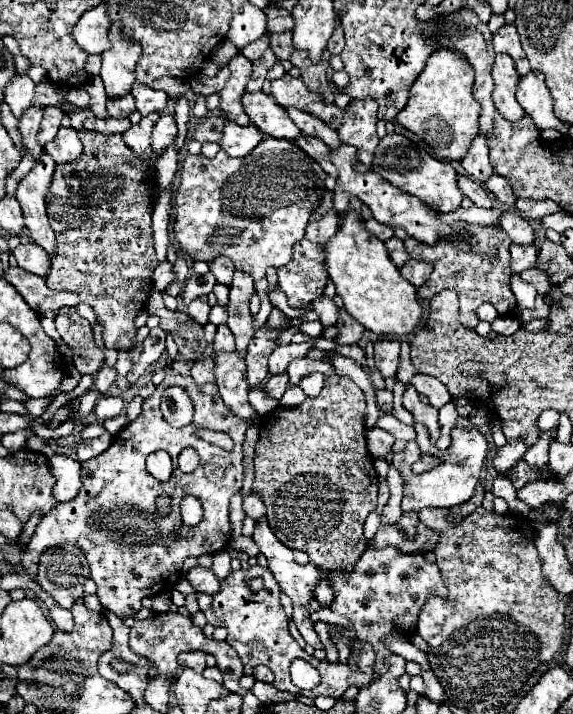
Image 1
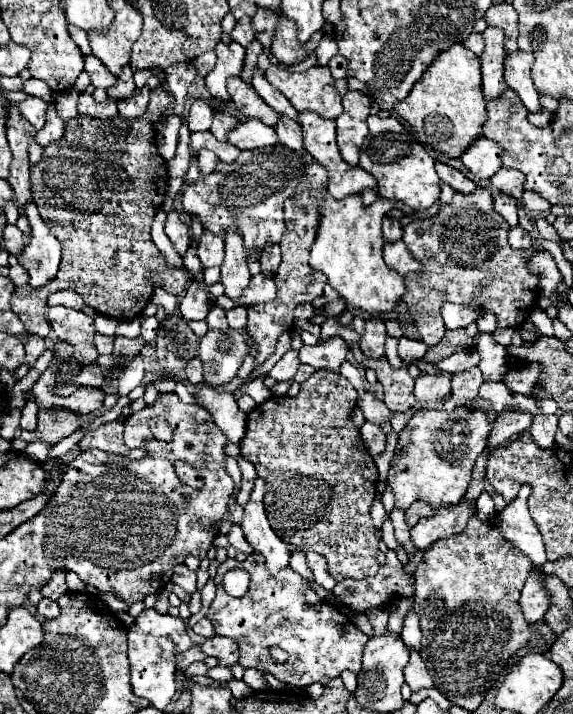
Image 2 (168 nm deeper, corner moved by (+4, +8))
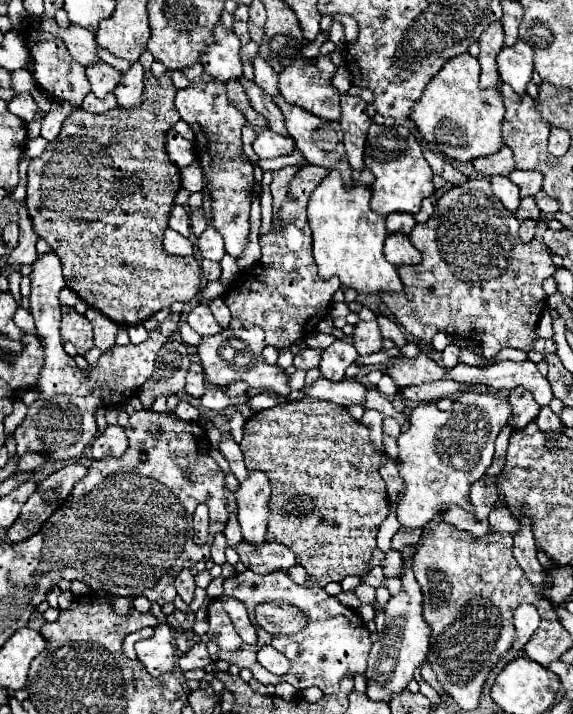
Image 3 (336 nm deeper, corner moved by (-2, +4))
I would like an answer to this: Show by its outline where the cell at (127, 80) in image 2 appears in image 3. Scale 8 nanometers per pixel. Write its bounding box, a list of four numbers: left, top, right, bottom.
[85,61,121,99]

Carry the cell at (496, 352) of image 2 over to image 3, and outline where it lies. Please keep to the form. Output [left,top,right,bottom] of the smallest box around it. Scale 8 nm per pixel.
[509,386,539,429]

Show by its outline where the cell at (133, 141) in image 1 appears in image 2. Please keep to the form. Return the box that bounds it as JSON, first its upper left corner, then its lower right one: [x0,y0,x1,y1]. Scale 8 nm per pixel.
[117,87,151,119]

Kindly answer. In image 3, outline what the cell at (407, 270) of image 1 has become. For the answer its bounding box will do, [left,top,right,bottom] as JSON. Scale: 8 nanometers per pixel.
[383,233,421,267]

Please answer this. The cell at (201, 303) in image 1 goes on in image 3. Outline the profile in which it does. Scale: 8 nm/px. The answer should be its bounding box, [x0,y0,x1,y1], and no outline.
[187,303,221,335]

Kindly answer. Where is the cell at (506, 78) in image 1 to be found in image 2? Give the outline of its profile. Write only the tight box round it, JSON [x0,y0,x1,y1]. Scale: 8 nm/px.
[481,27,507,101]

